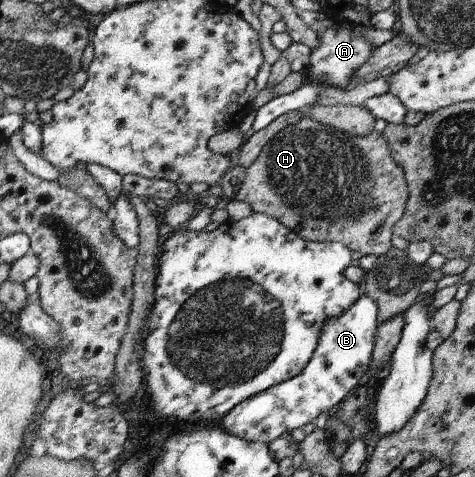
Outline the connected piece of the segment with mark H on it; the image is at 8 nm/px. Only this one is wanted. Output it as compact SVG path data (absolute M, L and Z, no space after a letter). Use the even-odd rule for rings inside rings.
M310 116L300 118L294 126L274 136L260 151L256 160L246 169L246 176L244 178L245 180L234 198L248 202L254 213L264 213L265 215L275 217L305 241L338 241L343 245L347 245L349 249L356 250L356 252L360 252L363 255L375 254L376 256L380 256L390 251L390 238L392 238L392 231L394 230L392 226L395 226L403 218L404 214L406 214L407 200L410 198L410 189L407 187L406 174L403 171L403 167L392 156L387 137L375 130L368 133L365 137L343 134L334 127L314 121Z

